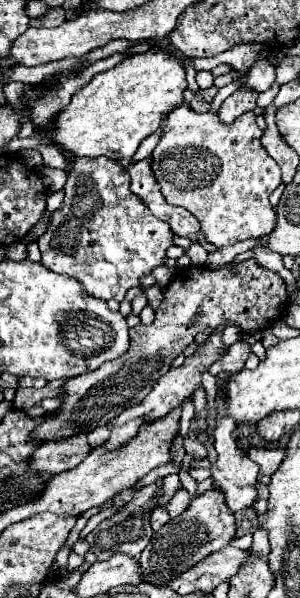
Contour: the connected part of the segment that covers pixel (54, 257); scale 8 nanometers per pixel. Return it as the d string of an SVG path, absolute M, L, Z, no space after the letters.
M67 156L67 158L73 158L75 164L73 164L73 170L69 172L69 180L67 180L67 184L65 184L65 200L63 200L63 206L51 214L51 220L49 220L49 226L47 226L45 234L37 240L39 250L41 250L41 254L43 254L41 264L43 264L45 268L53 268L53 272L67 274L67 276L75 278L87 292L91 292L93 296L99 296L101 300L111 300L111 298L113 298L113 300L121 302L121 300L125 298L125 294L127 294L129 288L139 288L143 276L151 274L153 268L165 264L165 260L167 260L167 248L173 244L173 232L171 232L171 228L167 228L167 224L165 224L163 220L155 218L155 216L149 212L149 208L143 204L143 200L139 200L139 196L135 196L135 194L131 192L131 188L129 188L129 186L131 186L129 176L127 176L125 168L123 168L119 162L107 160L105 156L99 156L99 158L95 158L95 160L83 160L83 158L75 158L75 156Z

